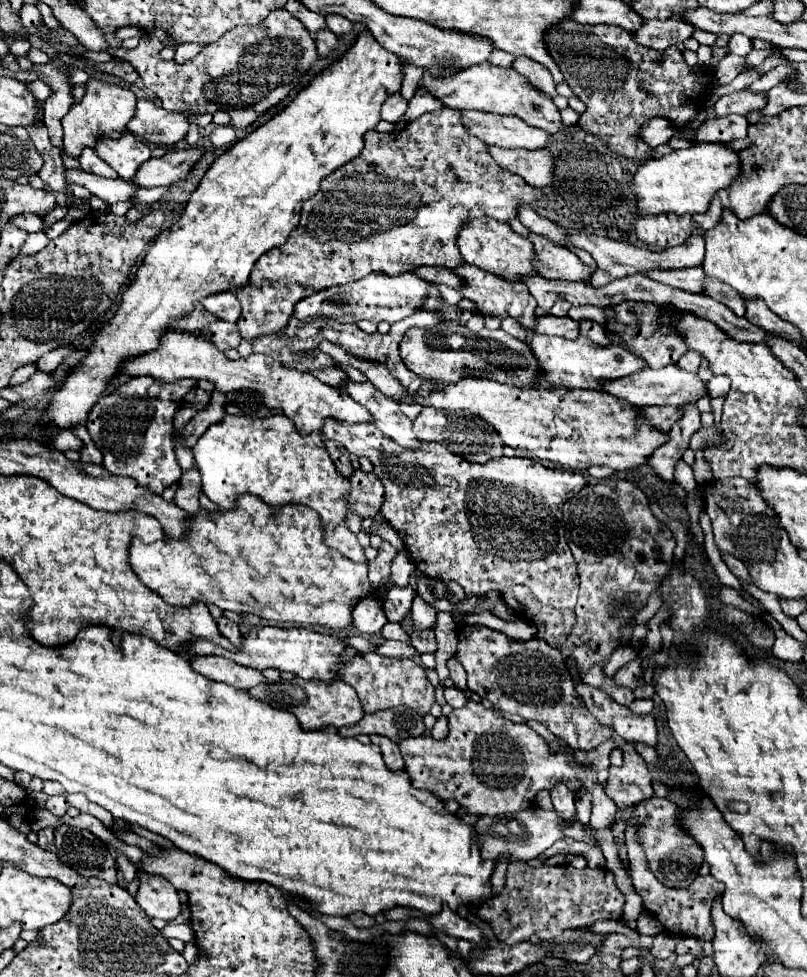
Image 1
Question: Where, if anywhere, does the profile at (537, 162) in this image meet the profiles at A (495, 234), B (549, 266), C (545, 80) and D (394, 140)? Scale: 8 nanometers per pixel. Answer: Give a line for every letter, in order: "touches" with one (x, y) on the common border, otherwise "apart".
A: apart
B: apart
C: apart
D: touches (511, 171)

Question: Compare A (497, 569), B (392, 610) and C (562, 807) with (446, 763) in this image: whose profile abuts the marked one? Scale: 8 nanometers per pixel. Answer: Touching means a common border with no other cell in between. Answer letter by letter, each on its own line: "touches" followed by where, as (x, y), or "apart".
A: apart
B: apart
C: touches (565, 784)

